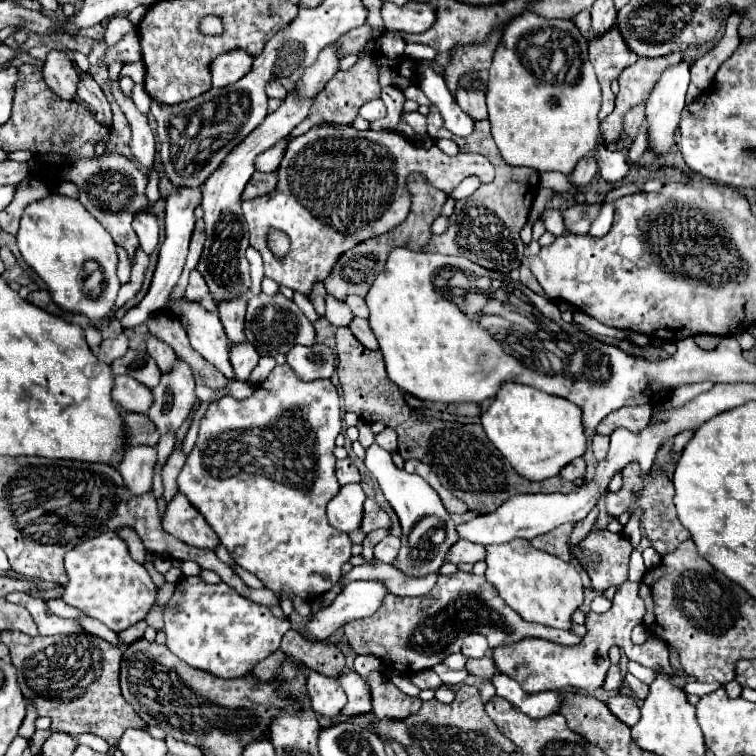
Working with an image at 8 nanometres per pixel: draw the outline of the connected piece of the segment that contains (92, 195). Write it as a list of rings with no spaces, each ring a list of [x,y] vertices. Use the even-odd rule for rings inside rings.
[[[113,152],[89,160],[77,160],[65,172],[65,180],[71,180],[79,186],[81,204],[103,224],[103,228],[113,236],[113,240],[129,252],[129,260],[133,260],[133,252],[139,246],[139,240],[131,228],[131,220],[133,214],[147,204],[145,198],[147,176],[133,164],[133,160]]]

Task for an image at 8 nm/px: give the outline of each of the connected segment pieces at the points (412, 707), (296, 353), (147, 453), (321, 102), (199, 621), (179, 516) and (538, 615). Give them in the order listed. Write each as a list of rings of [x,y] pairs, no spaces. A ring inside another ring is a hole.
[[[381,672],[367,676],[373,698],[373,712],[377,718],[403,718],[421,708],[421,698],[403,694],[395,684],[385,680]]]
[[[323,344],[291,348],[291,352],[287,354],[287,364],[305,382],[319,380],[319,378],[331,378],[335,370],[335,358],[331,354],[331,348]]]
[[[139,444],[125,450],[121,462],[117,464],[117,470],[121,472],[127,488],[131,488],[133,494],[141,494],[151,488],[155,458],[157,452],[149,444]]]
[[[363,54],[359,56],[357,64],[349,70],[339,70],[329,84],[325,84],[325,88],[315,96],[315,102],[311,106],[309,116],[297,126],[297,136],[305,134],[307,130],[311,130],[315,124],[319,122],[335,122],[335,124],[351,124],[357,118],[357,110],[361,108],[361,104],[379,98],[379,72],[377,72],[377,64],[373,62],[371,54]]]
[[[199,576],[183,578],[173,598],[165,606],[165,634],[167,634],[167,648],[185,660],[189,666],[211,672],[219,678],[241,678],[247,676],[257,662],[271,656],[275,650],[279,650],[281,636],[291,628],[288,619],[275,618],[267,606],[255,604],[241,594],[237,594],[227,584],[207,584]]]
[[[177,492],[165,506],[163,528],[185,544],[193,544],[197,548],[213,550],[219,544],[217,534],[209,528],[205,518],[201,518],[201,512],[197,512],[181,492]]]
[[[523,538],[505,544],[489,544],[485,550],[485,578],[507,602],[507,606],[511,606],[527,622],[539,622],[543,626],[569,630],[571,614],[583,604],[583,584],[571,564],[549,552],[533,548],[531,542]]]

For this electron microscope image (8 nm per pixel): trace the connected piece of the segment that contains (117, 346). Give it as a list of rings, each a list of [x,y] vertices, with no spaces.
[[[119,334],[117,338],[101,342],[99,352],[97,352],[97,360],[103,364],[111,364],[113,360],[125,356],[127,350],[129,350],[129,338],[125,334]]]

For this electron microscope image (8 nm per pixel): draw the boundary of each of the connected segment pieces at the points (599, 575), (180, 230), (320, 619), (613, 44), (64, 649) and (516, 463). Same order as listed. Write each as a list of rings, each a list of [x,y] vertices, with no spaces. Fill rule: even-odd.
[[[591,530],[579,544],[571,544],[571,556],[579,560],[597,592],[621,586],[629,580],[629,556],[633,546],[623,534]]]
[[[177,188],[177,192],[173,192],[173,196],[169,196],[167,212],[165,212],[165,240],[159,248],[159,260],[157,260],[157,268],[153,272],[151,286],[149,286],[145,298],[137,306],[133,306],[131,310],[125,312],[125,316],[121,318],[123,328],[135,328],[135,326],[143,324],[147,320],[147,316],[151,316],[153,312],[159,312],[163,306],[167,306],[169,294],[171,294],[173,286],[177,284],[177,280],[183,272],[189,238],[191,238],[191,232],[193,232],[193,226],[195,226],[193,210],[199,202],[201,202],[201,188]]]
[[[359,580],[349,582],[333,600],[325,612],[313,616],[307,624],[307,636],[315,640],[327,640],[337,628],[345,626],[351,620],[367,618],[377,612],[383,604],[389,588],[379,580]]]
[[[617,26],[601,36],[593,36],[589,40],[589,60],[597,72],[601,90],[603,90],[603,106],[599,112],[599,120],[613,112],[615,94],[611,92],[611,82],[621,74],[621,70],[639,60],[639,56],[625,44]]]
[[[3,630],[1,640],[11,650],[17,680],[25,698],[31,698],[39,716],[49,716],[57,732],[91,732],[117,746],[127,728],[143,728],[141,716],[121,696],[119,662],[121,650],[93,634],[29,636],[17,630]]]
[[[517,382],[501,384],[491,406],[481,414],[481,426],[509,464],[529,480],[557,476],[565,464],[583,456],[587,448],[577,404]]]

